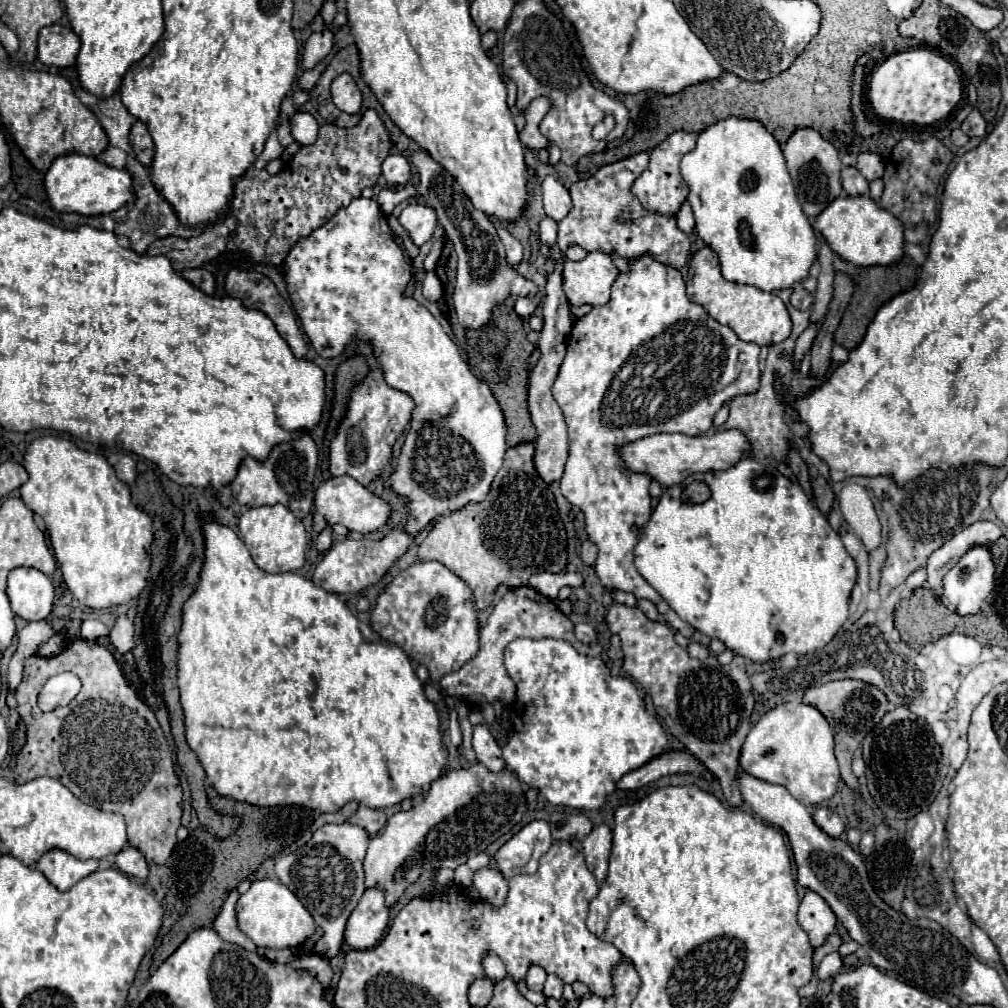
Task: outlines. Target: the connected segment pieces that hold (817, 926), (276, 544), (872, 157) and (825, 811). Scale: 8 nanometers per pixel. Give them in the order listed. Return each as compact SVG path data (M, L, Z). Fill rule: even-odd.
M808 890L800 902L798 924L810 936L812 948L818 948L826 942L830 934L836 934L836 916L822 896Z
M284 504L250 508L246 514L242 514L242 518L238 522L238 530L242 534L246 548L250 550L252 560L264 572L268 572L268 574L294 572L304 566L306 544L308 544L306 528L304 528L302 520L296 518Z
M872 152L860 154L856 168L864 174L864 178L866 178L868 182L878 180L878 178L884 176L884 162L882 162L882 158L880 158L878 154L872 154Z
M816 808L814 814L812 814L812 818L832 838L840 838L842 832L846 830L842 818L834 810L830 810L830 808Z

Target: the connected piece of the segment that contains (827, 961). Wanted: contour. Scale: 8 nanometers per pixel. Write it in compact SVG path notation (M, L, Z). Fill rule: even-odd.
M834 952L834 954L828 954L828 956L820 962L820 966L818 966L818 970L816 970L816 976L818 976L820 982L824 982L824 980L834 978L840 970L842 970L842 958L840 958L838 952Z

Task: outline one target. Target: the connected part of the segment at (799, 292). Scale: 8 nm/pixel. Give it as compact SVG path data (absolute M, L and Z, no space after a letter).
M798 287L792 292L790 303L800 312L809 309L813 302L813 297L805 289Z

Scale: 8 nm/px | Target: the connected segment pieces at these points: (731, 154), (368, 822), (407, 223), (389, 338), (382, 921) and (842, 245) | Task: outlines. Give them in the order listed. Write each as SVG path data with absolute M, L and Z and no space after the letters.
M726 118L702 130L698 134L696 148L682 156L680 170L690 188L688 200L694 208L696 232L716 252L722 276L728 282L774 292L792 288L794 284L808 278L808 272L818 258L814 228L806 214L802 214L802 206L796 198L796 190L792 186L778 142L760 122Z
M360 804L356 814L350 816L350 822L366 828L370 836L376 836L384 828L384 824L386 824L386 814L382 810L372 810L372 808Z
M410 204L400 214L400 224L410 234L412 242L416 246L422 246L428 242L436 230L436 214L432 208L426 208L422 204Z
M356 198L348 208L338 210L324 226L306 238L300 238L286 256L284 266L288 294L314 350L322 358L332 358L338 356L354 336L370 340L386 384L408 394L416 404L410 426L406 430L406 440L396 460L396 468L386 478L388 488L406 498L406 518L402 520L402 526L392 528L382 540L340 540L324 554L314 570L312 580L316 586L324 588L326 592L352 594L380 582L380 578L400 556L404 556L404 552L428 526L428 522L440 520L468 504L478 504L486 498L508 450L508 428L502 408L490 392L488 384L470 372L468 364L458 352L458 346L444 332L442 324L422 304L412 298L404 298L404 288L412 278L412 266L406 262L402 248L394 242L386 214L382 212L376 198Z
M368 888L348 918L344 940L350 948L368 950L380 942L388 922L390 906L384 900L384 892L380 888Z
M868 194L838 196L816 220L814 228L828 240L830 248L856 266L894 266L904 256L904 224L882 210Z

